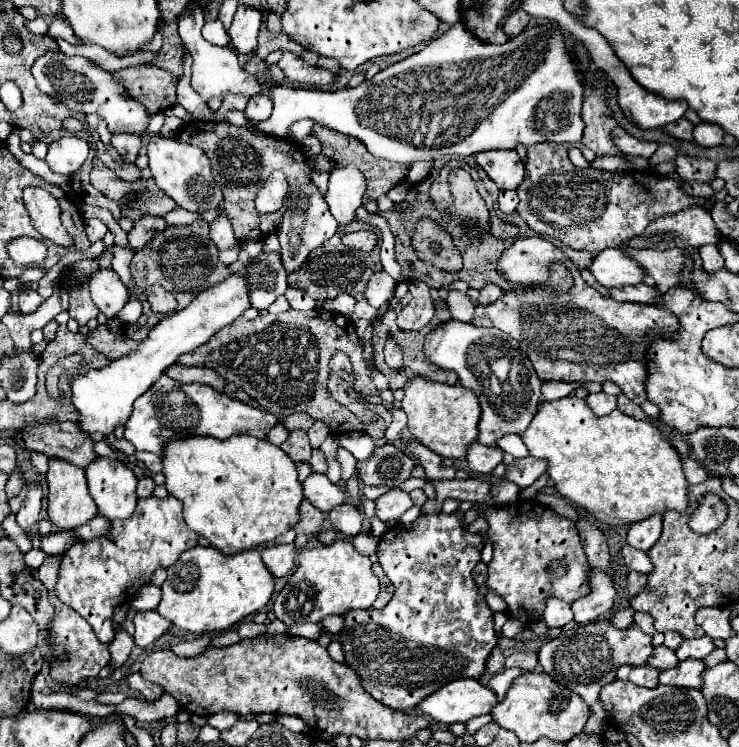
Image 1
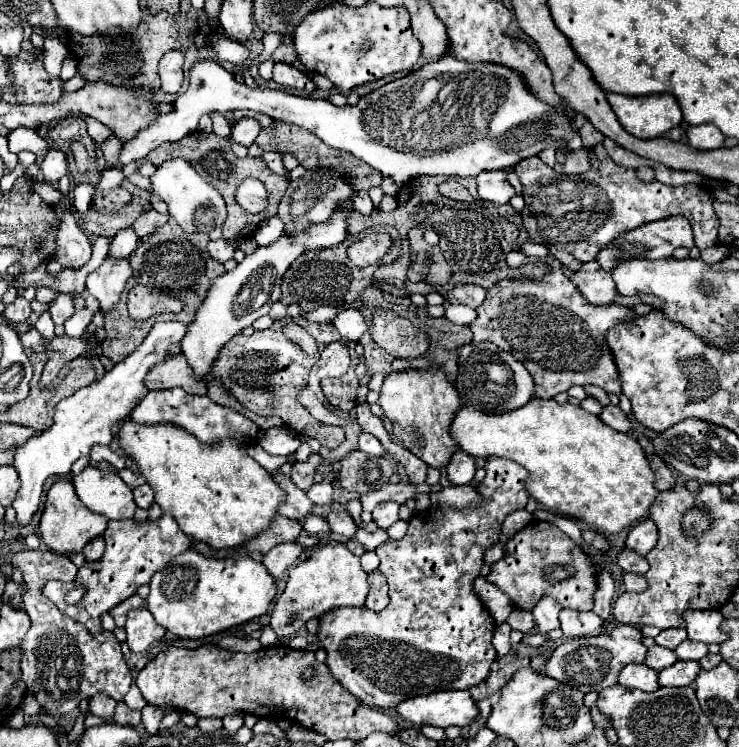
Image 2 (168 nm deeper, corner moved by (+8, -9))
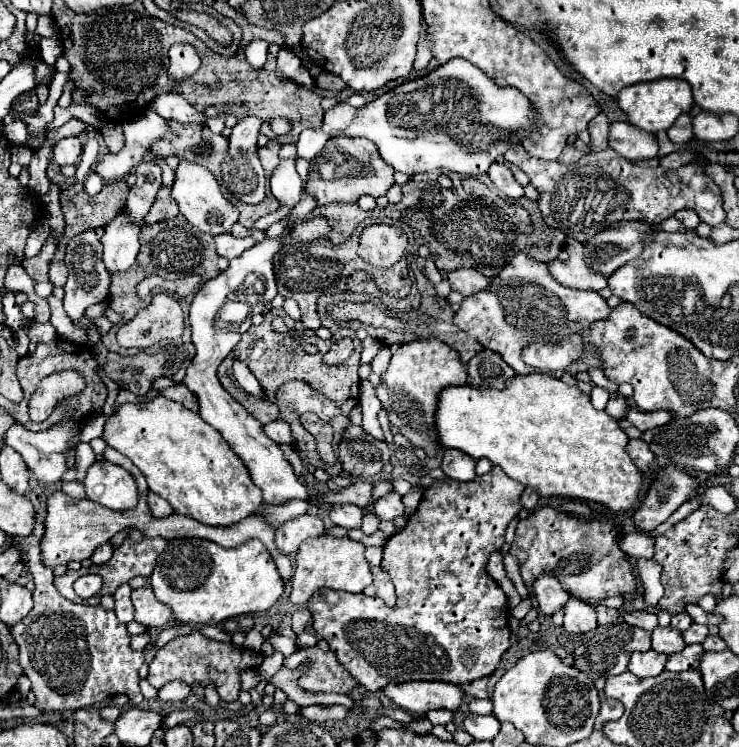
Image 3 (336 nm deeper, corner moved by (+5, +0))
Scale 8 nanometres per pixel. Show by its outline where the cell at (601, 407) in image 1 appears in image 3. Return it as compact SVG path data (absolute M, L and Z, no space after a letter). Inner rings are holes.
M631 408L629 414L627 414L627 420L631 424L635 424L641 432L645 430L651 430L651 428L657 428L657 426L663 426L667 422L673 420L673 414L669 410L659 410L659 412L641 412L637 408Z

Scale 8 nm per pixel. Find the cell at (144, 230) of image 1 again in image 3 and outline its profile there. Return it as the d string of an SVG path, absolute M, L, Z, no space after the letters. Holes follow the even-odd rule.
M163 186L159 192L157 192L157 198L145 218L145 224L155 224L159 220L165 220L165 218L173 218L179 214L179 208L175 204L175 200L171 198L171 186Z

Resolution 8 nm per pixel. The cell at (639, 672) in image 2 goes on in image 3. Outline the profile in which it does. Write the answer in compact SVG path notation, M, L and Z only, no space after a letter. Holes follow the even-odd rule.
M655 650L633 652L631 654L631 660L629 660L629 672L633 672L639 678L657 676L657 674L663 672L665 662L667 662L667 656L655 652Z

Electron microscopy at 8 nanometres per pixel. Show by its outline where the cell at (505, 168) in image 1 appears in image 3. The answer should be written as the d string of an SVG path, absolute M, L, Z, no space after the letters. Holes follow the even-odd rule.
M499 162L491 164L491 168L489 168L487 174L489 174L491 182L493 182L505 196L517 200L517 198L521 198L521 196L525 194L525 192L523 192L523 186L515 180L513 172L511 172L505 164L499 164Z

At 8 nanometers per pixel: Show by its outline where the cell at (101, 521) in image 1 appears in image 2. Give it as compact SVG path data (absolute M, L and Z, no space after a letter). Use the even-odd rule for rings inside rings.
M96 537L96 539L92 539L92 543L88 543L88 547L84 547L84 551L82 551L82 553L84 553L84 557L86 557L86 559L94 561L94 559L100 559L100 557L102 557L104 547L106 547L104 537Z

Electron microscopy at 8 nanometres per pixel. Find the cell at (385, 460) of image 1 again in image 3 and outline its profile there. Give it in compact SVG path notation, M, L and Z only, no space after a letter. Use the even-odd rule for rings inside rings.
M349 424L343 432L339 442L339 460L345 472L353 472L357 478L375 478L389 458L389 446L367 434L361 426Z

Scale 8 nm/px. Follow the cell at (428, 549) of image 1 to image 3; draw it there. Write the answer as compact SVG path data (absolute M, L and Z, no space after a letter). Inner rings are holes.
M493 466L493 470L485 476L479 476L477 480L473 482L455 482L451 478L441 478L441 480L433 480L431 486L425 488L425 494L423 494L423 500L419 504L419 508L407 518L407 524L401 532L397 532L395 536L391 536L385 544L385 550L383 550L383 566L387 566L387 572L395 584L395 590L397 590L397 602L395 606L387 606L381 598L369 598L369 596L361 596L361 594L349 594L349 592L335 592L335 590L321 590L321 592L315 592L309 600L309 612L311 612L311 618L313 618L313 628L315 628L315 634L325 638L329 648L337 654L339 662L343 662L343 666L351 672L351 676L361 684L365 686L369 692L377 692L381 688L385 688L387 684L397 684L397 682L409 682L409 680L441 680L441 682L451 682L451 684L467 684L467 682L473 682L477 678L485 678L489 676L497 666L499 666L499 660L501 660L501 654L511 646L509 642L509 636L511 636L511 630L509 630L509 604L507 604L507 594L501 590L501 586L487 574L485 566L487 566L487 560L491 556L491 552L495 550L501 550L501 546L505 544L505 530L509 526L509 522L517 516L517 512L521 510L521 494L523 494L525 486L515 482L513 478L509 478L499 466Z

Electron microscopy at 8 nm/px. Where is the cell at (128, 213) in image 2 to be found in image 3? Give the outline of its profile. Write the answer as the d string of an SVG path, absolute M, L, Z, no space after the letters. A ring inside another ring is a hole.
M125 180L105 184L103 190L97 196L87 196L82 183L71 185L63 190L61 192L61 206L63 206L63 216L65 216L67 228L65 228L65 236L61 238L61 242L57 246L57 252L53 254L53 262L55 260L63 260L67 240L73 238L75 234L81 234L85 230L93 230L93 228L99 228L99 226L107 226L115 218L115 214L119 214L121 208L125 206L127 192L129 192L129 186L125 184Z

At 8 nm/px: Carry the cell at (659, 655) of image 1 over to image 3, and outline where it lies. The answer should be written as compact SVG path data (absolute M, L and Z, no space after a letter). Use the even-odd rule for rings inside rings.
M657 626L653 630L653 650L657 652L663 652L663 654L675 654L679 650L685 648L685 642L683 642L683 636L679 630L671 628L671 626Z

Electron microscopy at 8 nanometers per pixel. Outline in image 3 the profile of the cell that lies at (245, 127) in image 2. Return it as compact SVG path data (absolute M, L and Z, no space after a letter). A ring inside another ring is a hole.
M247 116L243 120L239 120L229 136L229 150L227 150L227 158L223 160L221 166L221 182L223 188L227 188L227 192L231 196L235 196L241 202L247 204L259 204L265 198L265 174L263 174L263 166L257 158L257 136L259 136L259 128L261 128L263 120L257 116Z

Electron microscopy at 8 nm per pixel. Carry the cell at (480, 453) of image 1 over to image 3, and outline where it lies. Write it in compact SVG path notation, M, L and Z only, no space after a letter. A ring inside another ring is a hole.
M445 450L441 470L457 482L471 482L477 476L475 474L475 460L459 450Z

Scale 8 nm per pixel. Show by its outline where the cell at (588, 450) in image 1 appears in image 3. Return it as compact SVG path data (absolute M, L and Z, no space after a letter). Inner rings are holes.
M549 374L517 376L503 390L477 386L447 386L439 392L435 410L437 442L441 448L455 448L469 454L473 460L487 458L503 468L509 478L533 488L539 496L581 498L609 506L615 512L629 510L641 488L641 474L625 452L627 436L617 420L605 410L595 410L591 398L577 386L567 386Z

